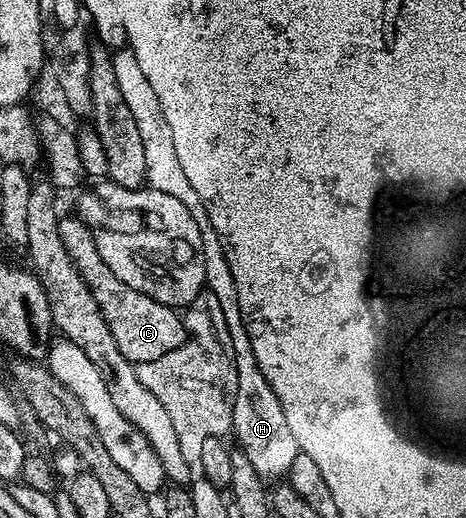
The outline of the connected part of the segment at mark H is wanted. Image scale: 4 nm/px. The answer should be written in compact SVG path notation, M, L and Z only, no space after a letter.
M118 49L113 52L112 58L116 85L120 93L124 93L124 102L128 104L128 110L132 112L132 117L140 128L140 141L144 141L146 183L149 190L168 193L176 197L176 201L184 201L184 209L192 213L192 221L196 221L196 229L200 229L200 241L204 245L206 287L212 293L216 293L216 301L220 301L220 309L224 309L236 361L238 392L234 402L232 435L238 438L237 446L247 455L248 460L252 461L253 468L262 480L281 480L289 472L292 461L296 461L296 457L300 454L298 442L296 437L292 437L292 429L288 429L284 409L280 409L280 401L276 401L276 393L272 393L272 385L264 381L264 373L260 373L260 365L256 365L256 357L252 353L252 341L246 332L236 297L236 281L232 281L232 269L228 269L226 254L216 237L216 229L212 229L212 221L208 221L208 213L200 193L196 193L188 177L184 177L180 157L176 157L176 144L172 141L172 128L168 126L168 121L164 121L164 109L160 109L160 101L156 101L156 93L152 93L152 85L148 85L148 77L144 77L136 61L136 53L129 49Z

